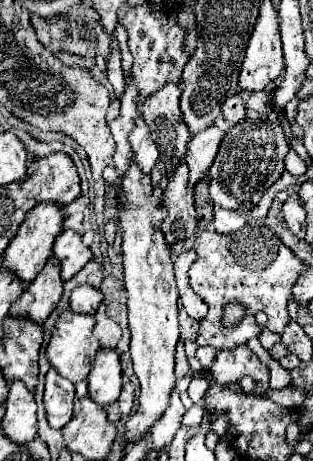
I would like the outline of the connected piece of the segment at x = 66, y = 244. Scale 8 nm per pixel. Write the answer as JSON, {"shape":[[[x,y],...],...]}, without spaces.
{"shape":[[[64,230],[56,238],[54,254],[62,262],[62,280],[70,280],[94,256],[92,250],[82,244],[82,236],[76,230]]]}

